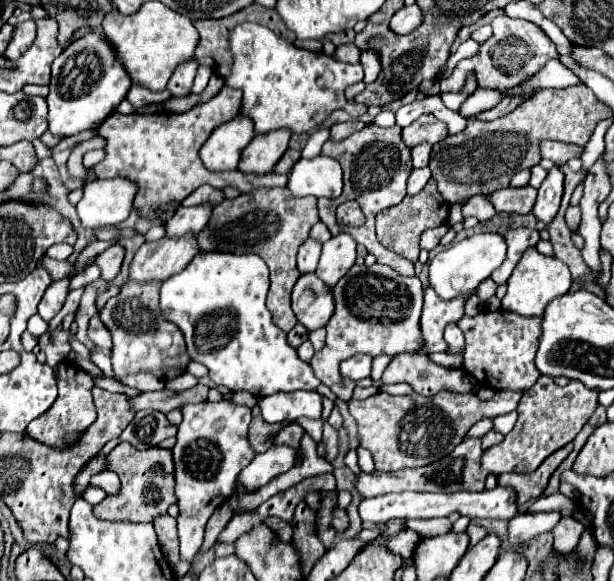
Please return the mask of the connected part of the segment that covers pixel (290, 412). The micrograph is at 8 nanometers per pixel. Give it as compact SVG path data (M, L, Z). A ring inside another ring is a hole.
M293 391L263 397L263 419L267 423L297 421L299 417L321 417L321 395L317 391Z

